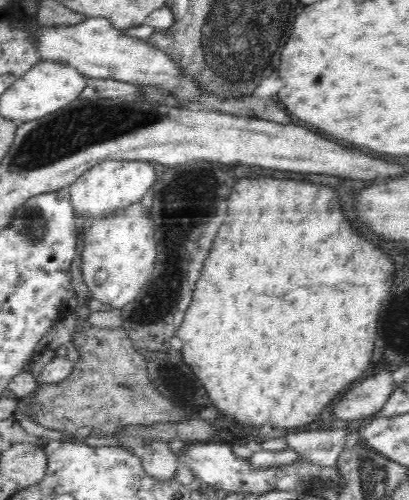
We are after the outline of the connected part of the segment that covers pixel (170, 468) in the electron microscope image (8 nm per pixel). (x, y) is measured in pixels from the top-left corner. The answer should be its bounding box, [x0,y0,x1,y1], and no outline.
[137,439,180,480]

